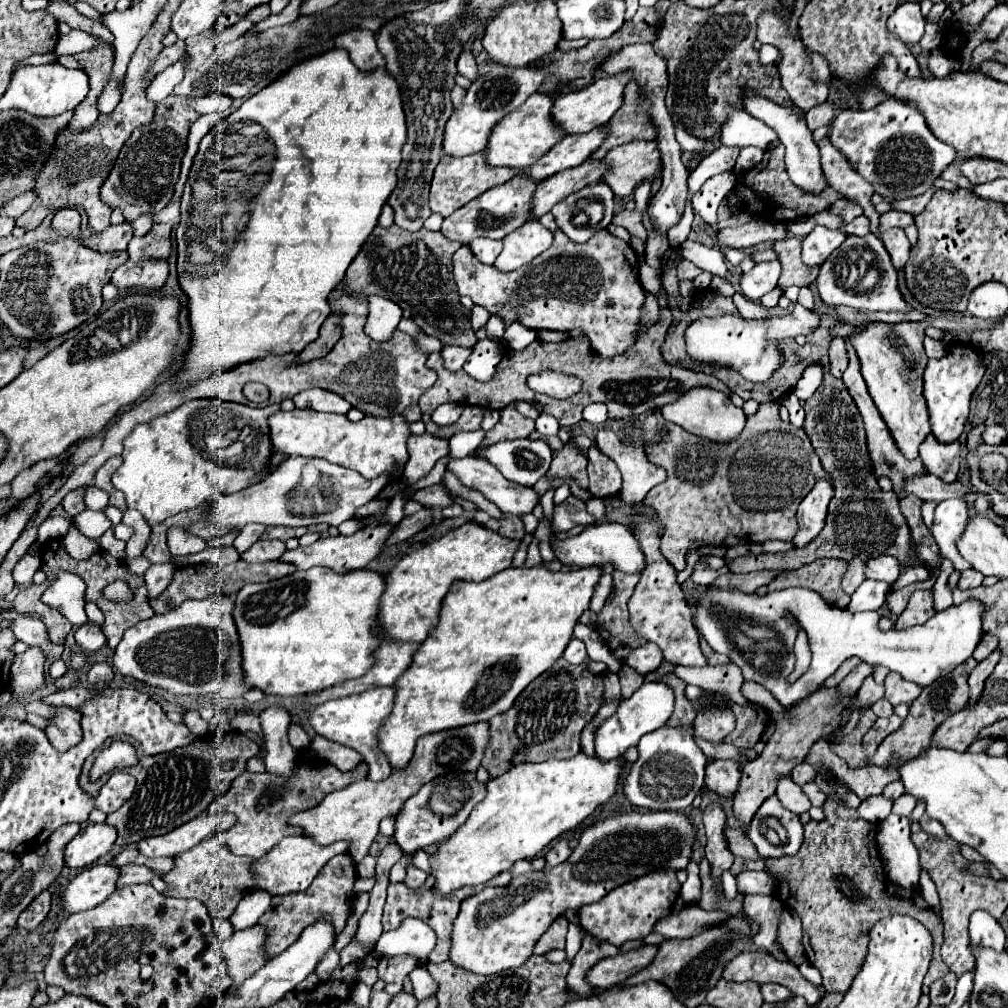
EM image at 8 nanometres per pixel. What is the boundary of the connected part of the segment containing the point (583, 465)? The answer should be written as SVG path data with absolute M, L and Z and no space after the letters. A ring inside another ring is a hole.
M565 445L561 451L553 455L553 463L547 471L547 479L575 479L581 489L589 487L587 479L587 457L575 445Z

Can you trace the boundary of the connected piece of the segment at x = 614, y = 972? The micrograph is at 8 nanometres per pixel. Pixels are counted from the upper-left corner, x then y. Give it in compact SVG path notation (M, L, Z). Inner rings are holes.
M645 945L635 951L627 951L627 953L619 953L615 957L601 959L597 965L593 965L589 969L587 983L597 989L609 989L613 985L619 985L629 975L635 975L637 971L647 967L649 961L653 961L655 953L657 953L655 945Z

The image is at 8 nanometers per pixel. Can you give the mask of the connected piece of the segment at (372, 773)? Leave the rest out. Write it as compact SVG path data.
M375 687L375 689L363 691L359 695L349 695L349 697L343 697L343 699L327 701L327 703L323 703L323 705L319 705L311 711L309 725L315 729L317 735L321 735L329 741L341 743L345 747L351 747L357 753L361 753L367 767L369 767L367 779L383 781L391 775L391 767L387 763L387 757L377 747L377 729L383 723L383 719L391 713L393 697L395 697L393 687Z

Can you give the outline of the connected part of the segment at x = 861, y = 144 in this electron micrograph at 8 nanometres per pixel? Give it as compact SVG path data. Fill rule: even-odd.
M893 99L867 111L843 109L831 123L829 137L833 139L835 149L855 165L857 173L875 187L875 193L893 199L925 193L941 171L955 161L955 149L929 131L921 113L915 111L915 107Z

